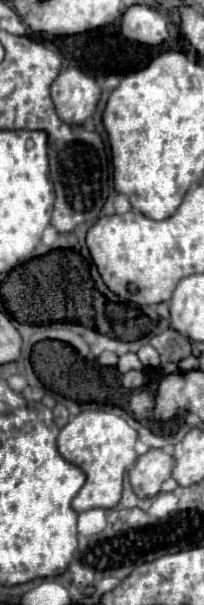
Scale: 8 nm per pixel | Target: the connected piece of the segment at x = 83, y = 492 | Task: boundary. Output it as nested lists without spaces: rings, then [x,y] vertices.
[[[105,410],[81,412],[67,426],[61,428],[57,438],[59,454],[67,462],[79,466],[87,476],[87,482],[73,498],[75,512],[85,512],[89,508],[113,508],[119,502],[123,474],[137,460],[135,440],[137,440],[137,432],[121,416],[115,416]]]

